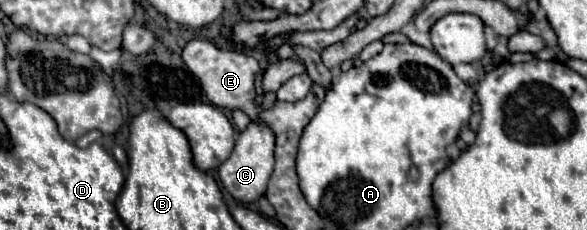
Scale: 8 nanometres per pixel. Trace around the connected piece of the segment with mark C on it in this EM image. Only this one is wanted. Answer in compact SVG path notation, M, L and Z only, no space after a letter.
M250 121L250 125L238 133L232 155L218 167L218 177L224 189L242 203L252 203L266 191L266 183L274 169L274 133L264 121Z

